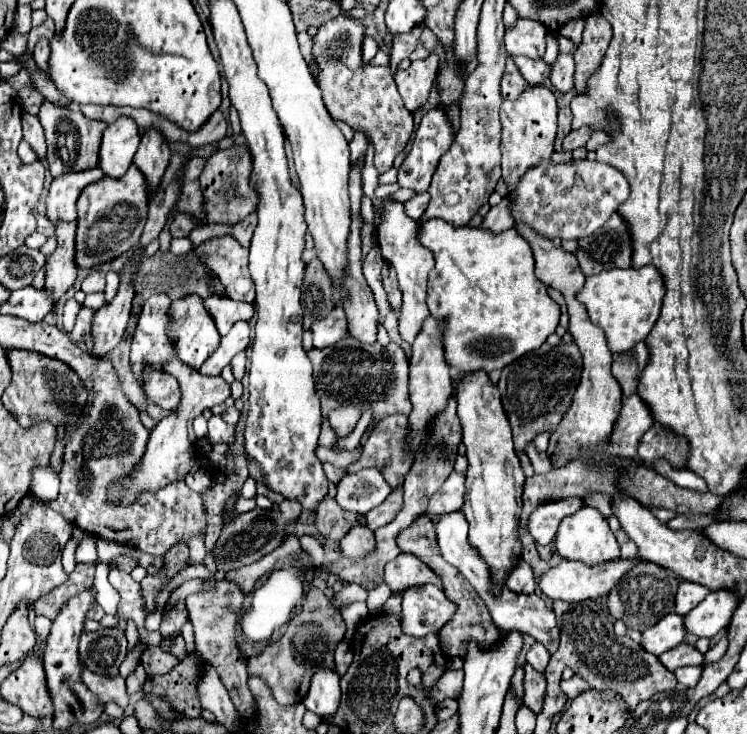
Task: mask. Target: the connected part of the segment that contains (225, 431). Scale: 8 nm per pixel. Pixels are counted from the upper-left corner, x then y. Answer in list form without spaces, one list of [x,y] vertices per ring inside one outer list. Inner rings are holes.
[[[213,416],[208,421],[208,435],[211,442],[227,442],[227,446],[231,446],[235,442],[235,424],[227,424],[223,422],[221,416]]]

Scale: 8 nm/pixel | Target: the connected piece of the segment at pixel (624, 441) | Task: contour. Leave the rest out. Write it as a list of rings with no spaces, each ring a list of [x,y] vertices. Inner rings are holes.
[[[631,394],[629,398],[623,398],[623,408],[619,414],[619,422],[611,434],[611,444],[607,448],[613,456],[625,456],[633,458],[637,454],[637,446],[641,440],[641,434],[653,426],[651,410],[645,406],[641,396]]]

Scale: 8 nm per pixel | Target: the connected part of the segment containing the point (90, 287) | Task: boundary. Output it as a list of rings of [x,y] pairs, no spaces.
[[[93,270],[93,272],[83,280],[81,290],[83,290],[85,294],[89,294],[89,292],[103,292],[103,290],[105,290],[105,274],[99,272],[99,270]]]

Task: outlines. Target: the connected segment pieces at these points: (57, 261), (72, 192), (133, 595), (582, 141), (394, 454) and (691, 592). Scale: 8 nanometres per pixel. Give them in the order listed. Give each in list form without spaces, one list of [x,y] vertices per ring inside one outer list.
[[[57,222],[57,250],[47,258],[47,280],[45,288],[53,292],[55,302],[75,284],[77,264],[73,262],[75,254],[75,226],[77,222]]]
[[[95,166],[93,170],[81,170],[77,174],[63,174],[51,182],[47,194],[47,216],[55,224],[59,218],[63,220],[77,220],[77,198],[83,188],[91,182],[97,182],[101,176],[101,168]]]
[[[113,568],[109,572],[109,582],[121,594],[119,608],[117,608],[117,620],[119,622],[133,620],[137,624],[137,628],[143,632],[145,612],[143,612],[143,600],[141,600],[141,586],[137,582],[133,582],[129,574],[123,574],[117,568]]]
[[[583,126],[581,130],[573,130],[573,132],[569,134],[569,138],[563,140],[563,150],[575,150],[575,148],[579,148],[579,146],[585,146],[593,132],[595,132],[595,130],[589,130],[589,126]]]
[[[393,414],[389,420],[377,424],[377,430],[363,446],[363,454],[349,465],[346,474],[356,473],[367,466],[381,470],[391,488],[401,486],[405,474],[413,466],[413,458],[405,454],[405,438],[409,438],[409,422],[403,414]]]
[[[681,580],[681,586],[679,586],[677,598],[675,598],[675,612],[677,612],[677,614],[687,614],[687,612],[693,610],[707,594],[709,594],[709,588],[707,588],[707,586],[697,586],[695,582],[685,582],[685,580]]]

